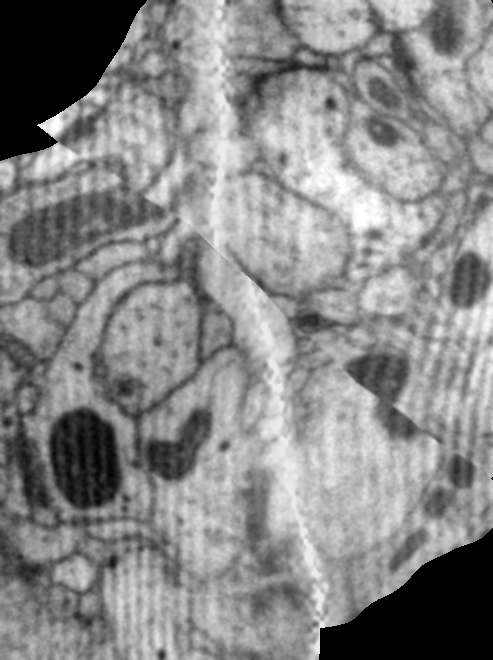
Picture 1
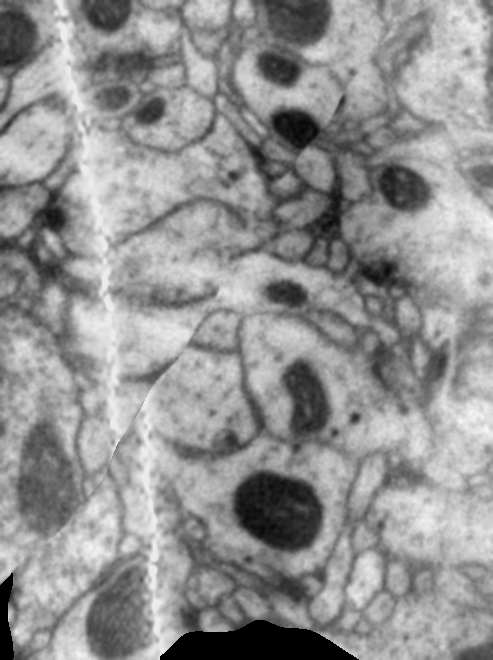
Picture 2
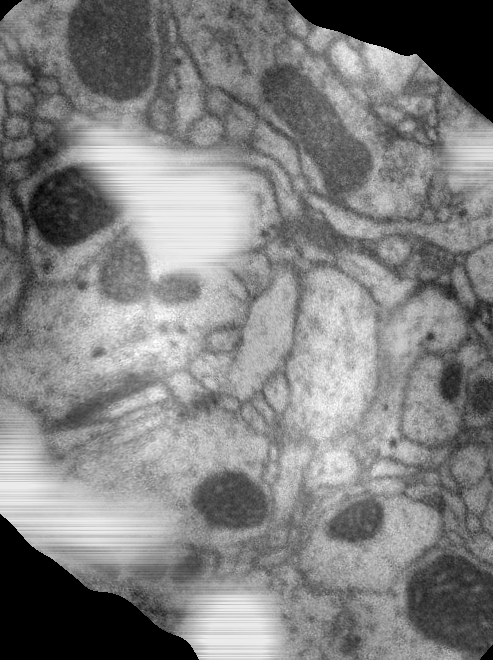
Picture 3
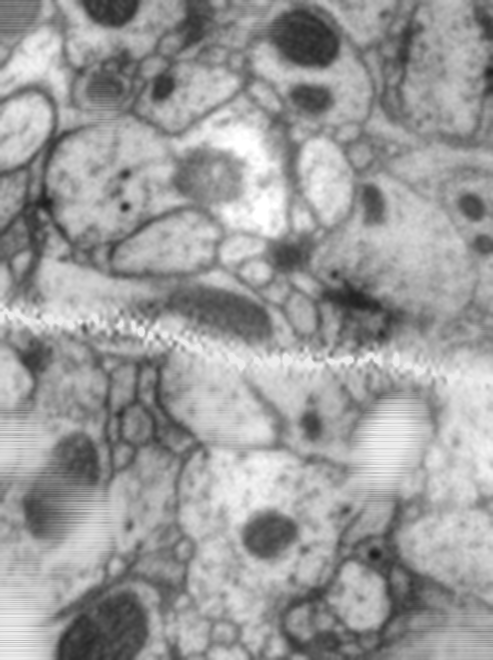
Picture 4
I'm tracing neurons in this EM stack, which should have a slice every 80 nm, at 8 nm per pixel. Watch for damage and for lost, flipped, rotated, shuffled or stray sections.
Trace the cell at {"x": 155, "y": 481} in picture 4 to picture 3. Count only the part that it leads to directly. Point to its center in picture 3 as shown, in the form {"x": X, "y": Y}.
{"x": 190, "y": 105}

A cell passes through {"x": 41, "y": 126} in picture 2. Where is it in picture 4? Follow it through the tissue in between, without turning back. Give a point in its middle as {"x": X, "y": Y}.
{"x": 20, "y": 127}

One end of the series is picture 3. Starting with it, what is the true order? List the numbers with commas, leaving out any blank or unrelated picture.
3, 1, 2, 4

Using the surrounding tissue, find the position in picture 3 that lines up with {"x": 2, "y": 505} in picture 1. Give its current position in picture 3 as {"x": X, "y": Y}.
{"x": 0, "y": 136}

